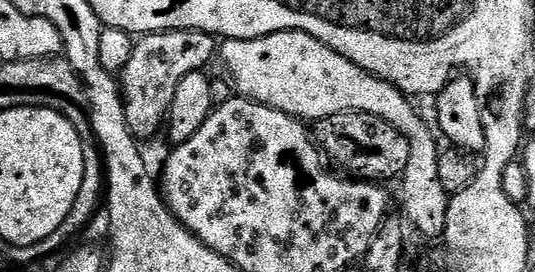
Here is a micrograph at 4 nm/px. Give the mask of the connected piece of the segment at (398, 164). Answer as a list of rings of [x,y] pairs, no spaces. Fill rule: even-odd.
[[[364,112],[333,114],[324,120],[314,121],[313,135],[315,143],[323,149],[326,159],[336,169],[350,174],[356,180],[379,182],[384,179],[382,176],[399,178],[411,167],[409,138],[405,138],[405,134],[385,118],[377,118],[377,114]]]

